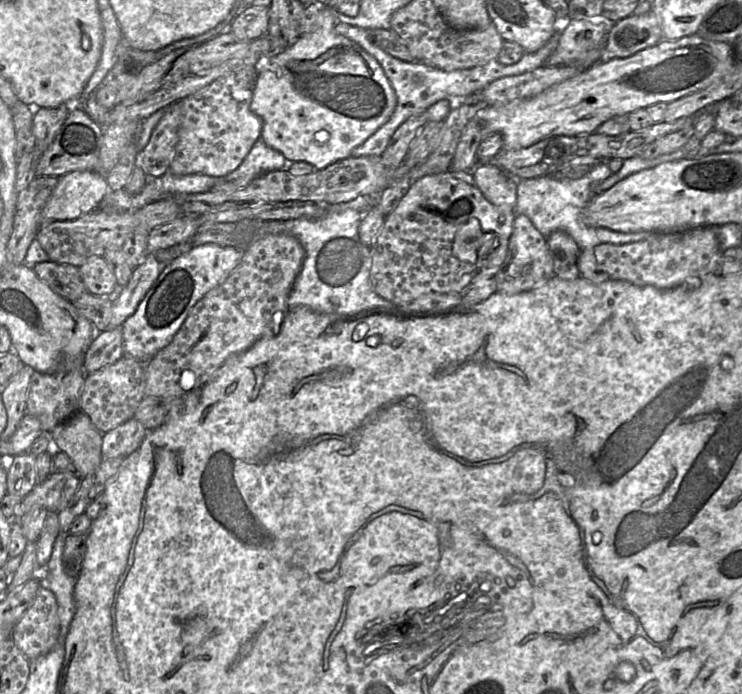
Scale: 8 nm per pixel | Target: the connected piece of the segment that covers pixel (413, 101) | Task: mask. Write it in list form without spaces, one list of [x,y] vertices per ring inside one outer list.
[[[557,19],[554,24],[555,32],[549,41],[536,52],[525,52],[522,58],[515,64],[504,65],[497,59],[493,59],[481,66],[447,71],[426,66],[422,63],[410,63],[395,58],[374,45],[365,35],[365,31],[338,22],[336,30],[339,34],[359,44],[379,62],[397,96],[397,104],[390,119],[378,128],[365,142],[355,147],[351,152],[351,156],[381,156],[393,134],[403,122],[413,115],[424,113],[431,105],[439,100],[448,99],[451,101],[459,101],[475,92],[480,92],[491,82],[499,78],[520,75],[546,65],[547,59],[557,48],[560,35],[567,23],[568,19]]]

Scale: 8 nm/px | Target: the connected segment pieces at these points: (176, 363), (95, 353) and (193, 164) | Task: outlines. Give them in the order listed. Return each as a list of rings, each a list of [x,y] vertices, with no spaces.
[[[268,234],[247,246],[241,262],[227,279],[194,305],[172,341],[145,364],[145,396],[183,397],[213,378],[230,356],[247,350],[261,338],[276,335],[289,311],[288,297],[304,257],[299,240],[288,234]]]
[[[121,327],[106,329],[91,342],[83,357],[86,375],[115,363],[124,356]]]
[[[247,65],[181,100],[181,126],[170,171],[225,177],[241,165],[261,136],[262,121],[250,109],[257,76],[258,66]]]

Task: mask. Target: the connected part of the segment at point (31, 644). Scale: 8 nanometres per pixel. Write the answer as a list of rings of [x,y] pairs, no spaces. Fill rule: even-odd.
[[[40,585],[32,605],[15,625],[11,638],[28,660],[50,652],[60,633],[58,603],[52,591]]]

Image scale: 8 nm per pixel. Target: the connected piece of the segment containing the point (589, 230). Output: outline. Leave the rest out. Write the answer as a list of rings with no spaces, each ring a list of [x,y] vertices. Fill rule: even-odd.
[[[599,163],[584,177],[576,180],[556,179],[549,176],[519,179],[515,213],[526,215],[545,238],[556,230],[565,231],[573,238],[580,250],[594,248],[600,244],[626,244],[649,239],[655,234],[654,232],[623,233],[604,227],[591,227],[582,220],[583,210],[595,195],[594,185],[612,174],[608,163]]]

